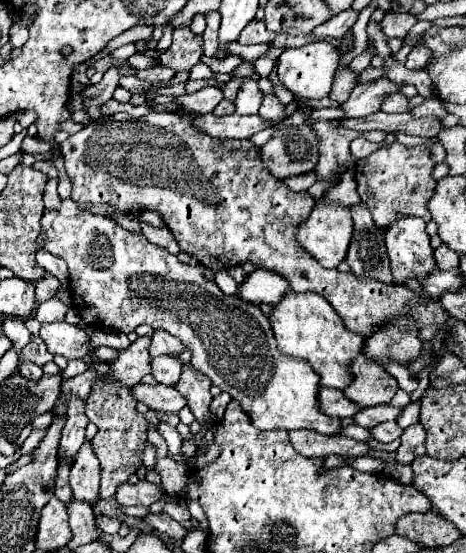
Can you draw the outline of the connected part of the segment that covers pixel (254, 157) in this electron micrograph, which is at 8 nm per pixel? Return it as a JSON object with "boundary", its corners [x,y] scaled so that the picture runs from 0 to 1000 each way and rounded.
{"boundary":[[[249,204],[236,212],[215,212],[180,226],[176,237],[150,244],[137,259],[129,259],[129,273],[137,280],[137,302],[155,327],[155,360],[172,371],[236,371],[245,382],[279,389],[296,382],[339,382],[356,403],[356,410],[378,429],[386,450],[416,465],[429,479],[446,486],[489,486],[502,479],[519,479],[528,472],[601,494],[627,526],[652,530],[674,526],[700,537],[700,544],[725,562],[738,588],[777,606],[781,613],[798,609],[820,588],[863,577],[880,570],[897,588],[897,613],[906,613],[906,642],[893,653],[880,653],[871,664],[884,685],[897,685],[906,667],[931,656],[931,627],[927,613],[953,617],[961,609],[961,566],[948,562],[940,541],[910,537],[863,515],[828,515],[807,505],[768,505],[760,494],[730,494],[725,486],[695,486],[665,458],[657,458],[631,421],[639,407],[657,400],[678,363],[661,345],[631,349],[601,324],[584,320],[571,298],[558,288],[554,266],[532,251],[524,255],[485,255],[472,259],[412,230],[408,212],[382,212],[378,204],[318,204],[309,212],[279,212],[275,204]]]}

